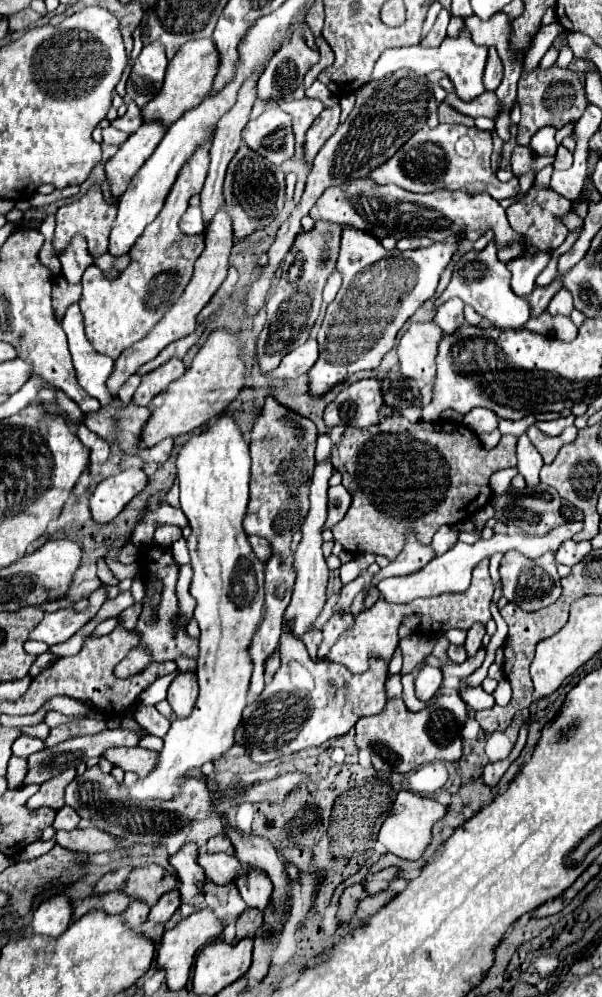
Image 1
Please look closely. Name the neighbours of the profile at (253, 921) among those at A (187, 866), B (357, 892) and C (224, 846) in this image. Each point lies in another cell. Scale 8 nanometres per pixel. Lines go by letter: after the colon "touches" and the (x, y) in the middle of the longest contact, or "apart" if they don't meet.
A: apart
B: apart
C: apart

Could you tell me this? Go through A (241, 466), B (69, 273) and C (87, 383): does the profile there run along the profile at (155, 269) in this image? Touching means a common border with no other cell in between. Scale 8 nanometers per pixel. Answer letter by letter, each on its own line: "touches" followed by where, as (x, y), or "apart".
A: apart
B: touches (85, 270)
C: touches (87, 338)

